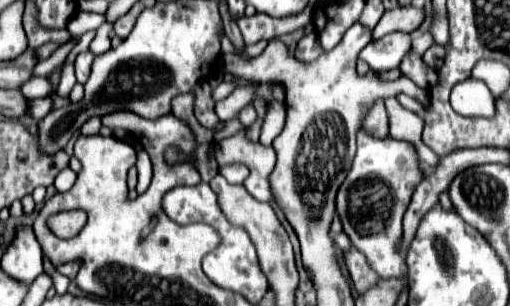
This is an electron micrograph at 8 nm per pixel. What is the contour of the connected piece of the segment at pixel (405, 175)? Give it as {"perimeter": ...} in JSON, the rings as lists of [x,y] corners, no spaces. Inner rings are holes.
{"perimeter":[[[363,131],[357,133],[357,155],[353,161],[353,169],[349,171],[347,179],[343,181],[343,185],[337,193],[337,215],[341,217],[343,231],[349,235],[355,249],[359,249],[367,257],[367,263],[371,265],[371,269],[375,269],[375,273],[379,273],[381,279],[407,275],[405,259],[397,253],[395,245],[401,239],[401,221],[403,221],[403,215],[411,201],[411,195],[415,191],[415,185],[419,185],[419,181],[423,181],[423,177],[425,177],[425,173],[419,165],[417,151],[411,143],[391,139],[391,137],[389,139],[373,139]]]}

